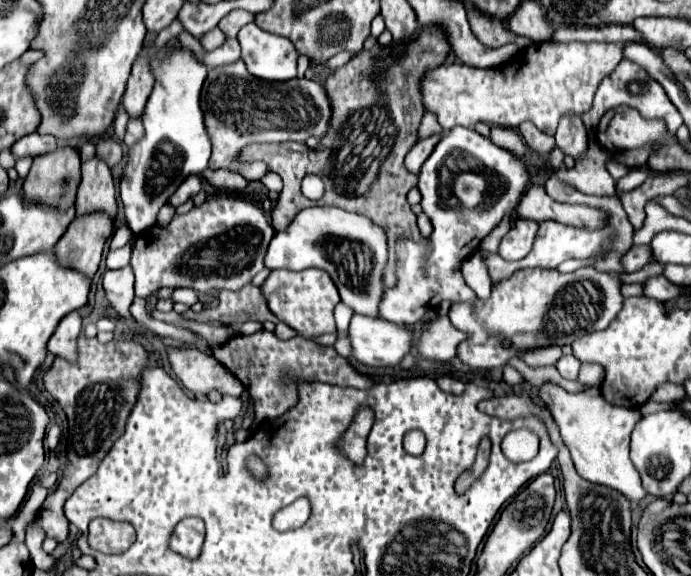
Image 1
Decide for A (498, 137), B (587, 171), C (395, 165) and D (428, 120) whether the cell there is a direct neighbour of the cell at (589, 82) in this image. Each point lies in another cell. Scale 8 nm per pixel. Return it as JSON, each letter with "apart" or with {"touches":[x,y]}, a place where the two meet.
{"A":{"touches":[504,127]},"B":"apart","C":{"touches":[417,84]},"D":{"touches":[437,119]}}

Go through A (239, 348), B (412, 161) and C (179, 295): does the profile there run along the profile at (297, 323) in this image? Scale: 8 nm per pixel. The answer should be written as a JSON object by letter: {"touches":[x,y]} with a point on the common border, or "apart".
{"A":{"touches":[304,336]},"B":"apart","C":"apart"}

